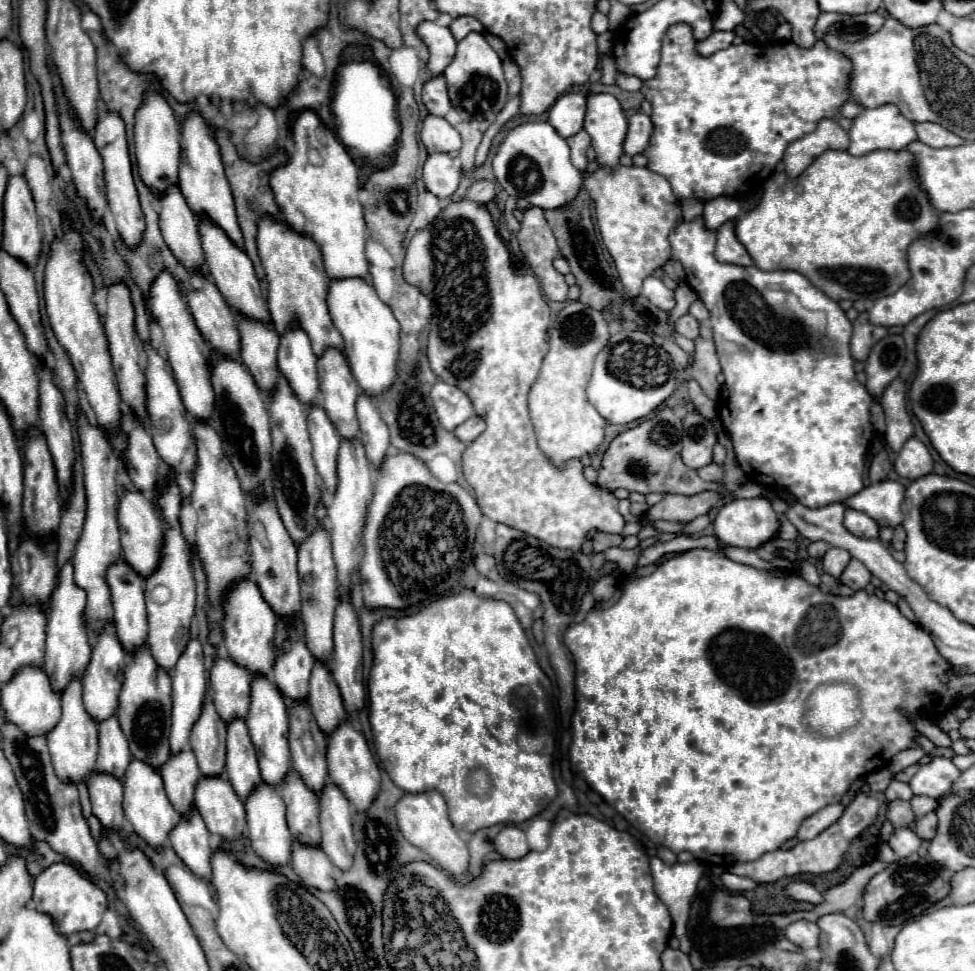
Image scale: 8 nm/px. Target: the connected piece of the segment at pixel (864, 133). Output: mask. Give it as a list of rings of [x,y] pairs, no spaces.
[[[892,103],[880,105],[874,109],[864,109],[852,123],[850,127],[850,147],[848,153],[852,155],[866,155],[876,149],[888,149],[888,151],[902,151],[908,147],[908,143],[916,141],[916,131],[914,123],[908,121],[900,109]]]

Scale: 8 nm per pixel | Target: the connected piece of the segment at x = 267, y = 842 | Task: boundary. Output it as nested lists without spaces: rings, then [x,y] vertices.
[[[260,783],[254,789],[254,793],[246,799],[246,819],[248,819],[248,837],[250,837],[254,853],[258,857],[262,857],[272,867],[290,865],[292,833],[288,833],[284,801],[280,801],[280,795],[274,787],[270,787],[266,783]]]

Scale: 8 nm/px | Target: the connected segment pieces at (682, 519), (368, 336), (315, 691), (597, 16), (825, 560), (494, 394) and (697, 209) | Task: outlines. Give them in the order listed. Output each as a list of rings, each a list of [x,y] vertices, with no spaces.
[[[704,491],[694,497],[684,497],[684,495],[664,495],[664,499],[650,507],[648,517],[652,519],[664,519],[664,521],[674,521],[674,523],[690,523],[698,515],[708,513],[712,507],[720,507],[728,503],[730,499],[720,499],[714,497],[714,491]]]
[[[338,279],[330,283],[328,309],[336,329],[344,337],[348,365],[358,387],[370,397],[384,395],[396,381],[396,361],[400,353],[400,325],[392,309],[380,301],[374,287],[364,279]]]
[[[316,661],[312,669],[308,705],[312,709],[316,725],[326,737],[328,733],[332,733],[332,729],[336,729],[336,725],[340,725],[340,721],[344,721],[344,717],[348,717],[334,677],[330,669],[320,661]]]
[[[596,11],[596,13],[592,15],[592,31],[594,31],[594,33],[604,33],[604,31],[608,31],[608,15]]]
[[[832,547],[826,551],[826,555],[822,557],[822,567],[826,573],[830,573],[832,577],[840,577],[840,573],[846,569],[850,561],[850,553],[844,551],[844,549],[838,549],[838,547]]]
[[[468,199],[444,207],[430,227],[420,229],[412,237],[402,271],[406,283],[418,287],[434,307],[434,321],[430,323],[428,339],[428,361],[432,371],[442,381],[456,383],[474,403],[476,415],[486,421],[486,431],[468,445],[462,455],[464,477],[474,489],[482,513],[496,523],[504,523],[540,541],[548,541],[552,547],[572,551],[580,549],[592,529],[622,533],[626,521],[618,513],[618,499],[614,493],[588,483],[578,459],[568,461],[564,469],[556,469],[536,445],[526,399],[540,373],[542,359],[548,353],[550,307],[542,297],[540,281],[534,275],[518,275],[514,271],[510,251],[498,235],[488,207]]]
[[[684,199],[680,201],[682,203],[682,211],[684,211],[684,219],[686,221],[694,221],[700,213],[702,213],[702,205],[698,201],[692,201],[692,199]]]

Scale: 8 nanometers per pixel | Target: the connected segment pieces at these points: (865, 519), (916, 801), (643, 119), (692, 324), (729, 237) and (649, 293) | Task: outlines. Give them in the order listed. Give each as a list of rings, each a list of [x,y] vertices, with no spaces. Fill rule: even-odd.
[[[848,509],[844,513],[844,527],[856,535],[856,537],[862,537],[862,539],[878,539],[878,525],[876,521],[872,521],[866,513],[860,513],[860,511],[854,511],[854,509]]]
[[[912,797],[912,809],[916,813],[916,817],[922,817],[930,811],[934,811],[938,807],[938,801],[936,799],[930,799],[930,797]]]
[[[632,115],[628,117],[628,133],[624,137],[624,153],[626,155],[636,155],[642,153],[648,143],[650,143],[650,135],[652,135],[652,121],[648,115]]]
[[[682,315],[678,321],[676,321],[676,331],[688,339],[696,339],[698,337],[698,321],[692,317],[692,315]]]
[[[724,223],[716,231],[716,259],[720,263],[730,263],[730,265],[740,265],[740,267],[752,265],[752,257],[748,255],[744,245],[736,239],[732,223]]]
[[[650,275],[644,279],[644,287],[642,287],[642,295],[648,297],[648,301],[652,301],[652,305],[656,305],[658,309],[664,309],[664,311],[670,311],[676,301],[674,301],[674,291],[668,289],[662,279]]]

